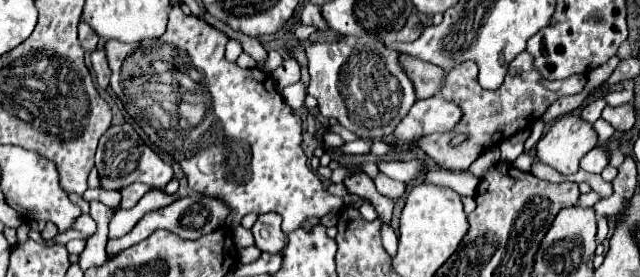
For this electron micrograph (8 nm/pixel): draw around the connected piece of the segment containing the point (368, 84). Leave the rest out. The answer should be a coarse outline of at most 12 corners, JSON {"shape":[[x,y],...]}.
{"shape":[[313,43],[309,95],[325,117],[383,139],[415,103],[397,51]]}

